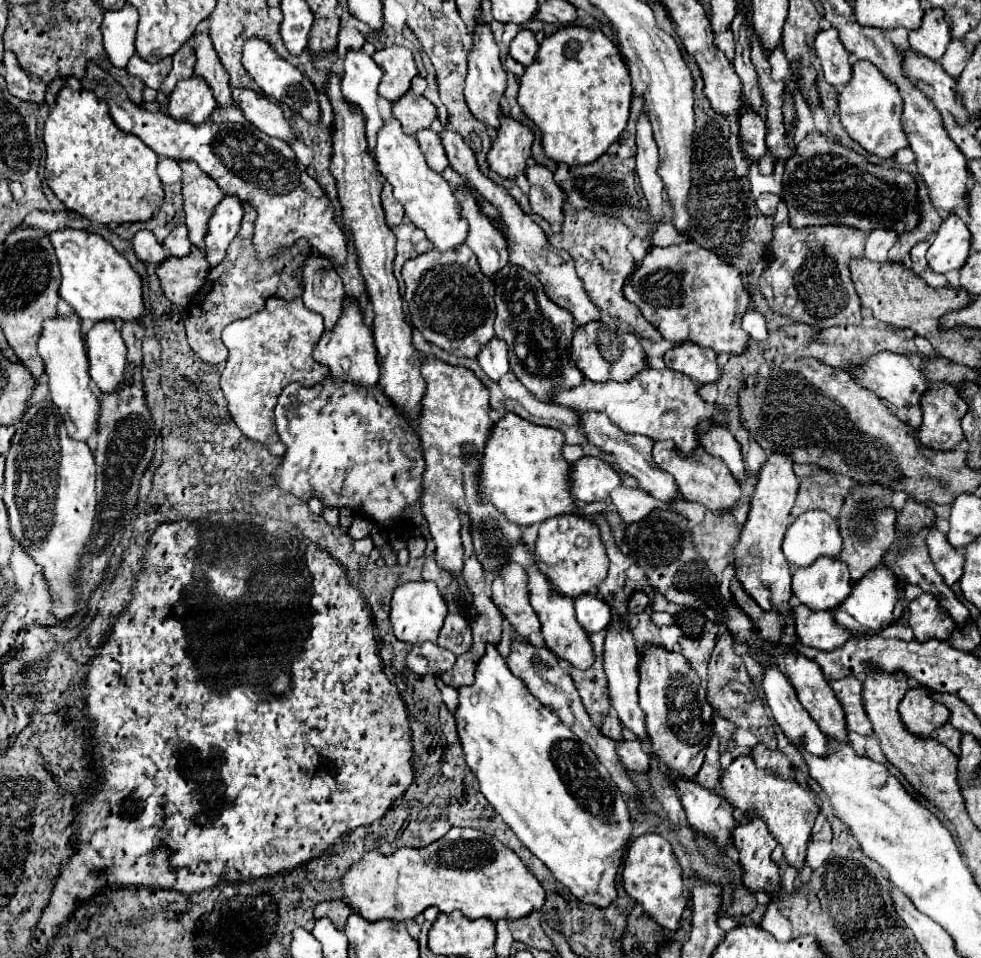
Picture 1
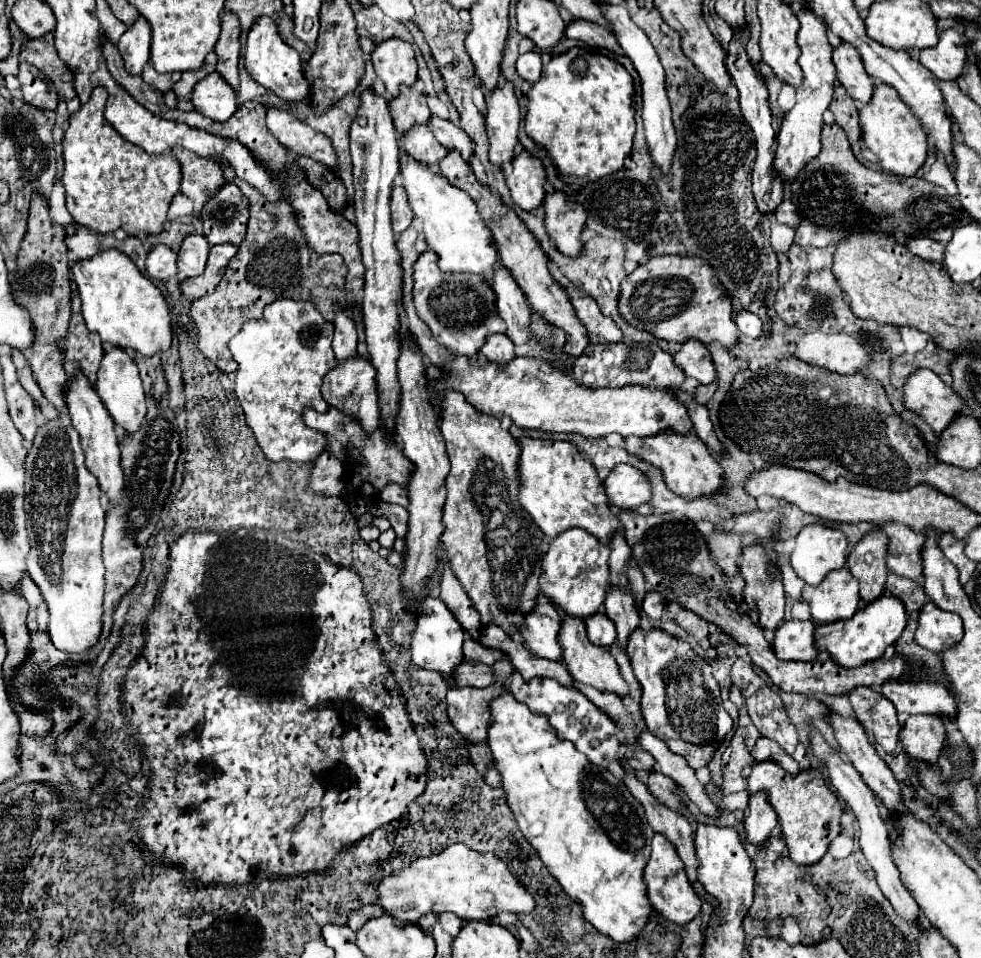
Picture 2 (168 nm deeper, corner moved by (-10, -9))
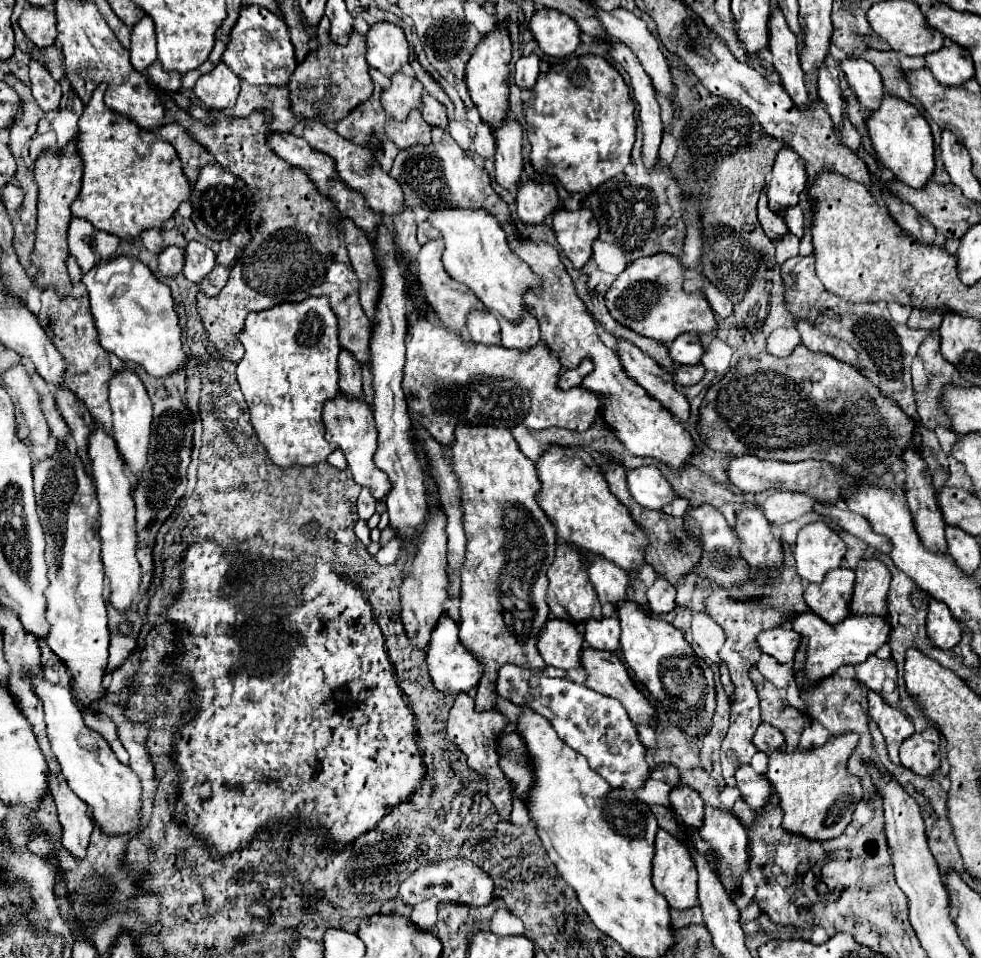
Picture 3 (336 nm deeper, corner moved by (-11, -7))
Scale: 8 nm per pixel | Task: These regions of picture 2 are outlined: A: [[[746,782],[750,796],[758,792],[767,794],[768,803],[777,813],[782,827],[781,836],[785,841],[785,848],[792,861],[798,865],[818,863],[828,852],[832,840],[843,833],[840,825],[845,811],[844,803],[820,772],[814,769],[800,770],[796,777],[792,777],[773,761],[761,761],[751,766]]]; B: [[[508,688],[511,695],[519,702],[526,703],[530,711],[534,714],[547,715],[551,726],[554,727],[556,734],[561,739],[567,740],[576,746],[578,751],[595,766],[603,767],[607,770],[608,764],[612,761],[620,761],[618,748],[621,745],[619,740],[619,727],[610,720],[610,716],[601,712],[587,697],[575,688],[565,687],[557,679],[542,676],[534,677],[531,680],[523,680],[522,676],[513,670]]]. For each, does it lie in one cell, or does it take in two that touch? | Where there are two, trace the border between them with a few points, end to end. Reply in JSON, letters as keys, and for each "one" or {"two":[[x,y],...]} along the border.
{"A":"one","B":"one"}

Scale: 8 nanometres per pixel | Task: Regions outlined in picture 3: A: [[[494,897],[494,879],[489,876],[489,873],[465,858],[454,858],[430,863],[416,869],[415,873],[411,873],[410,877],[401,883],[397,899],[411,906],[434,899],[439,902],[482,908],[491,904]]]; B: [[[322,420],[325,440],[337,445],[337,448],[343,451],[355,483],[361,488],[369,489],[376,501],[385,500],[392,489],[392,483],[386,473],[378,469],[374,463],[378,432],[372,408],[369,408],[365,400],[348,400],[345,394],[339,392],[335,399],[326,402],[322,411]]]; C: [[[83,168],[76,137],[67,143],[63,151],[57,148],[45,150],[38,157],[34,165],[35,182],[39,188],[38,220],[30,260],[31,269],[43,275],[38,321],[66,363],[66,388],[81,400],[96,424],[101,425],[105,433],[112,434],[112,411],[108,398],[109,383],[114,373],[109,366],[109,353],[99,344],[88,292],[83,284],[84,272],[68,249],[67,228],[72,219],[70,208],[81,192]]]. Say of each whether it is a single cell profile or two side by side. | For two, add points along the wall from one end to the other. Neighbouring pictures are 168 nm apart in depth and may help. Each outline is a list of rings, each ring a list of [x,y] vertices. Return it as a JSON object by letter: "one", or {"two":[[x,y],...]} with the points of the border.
{"A":"one","B":"one","C":{"two":[[69,253],[65,263],[70,290],[60,293],[52,285],[43,289]]}}

